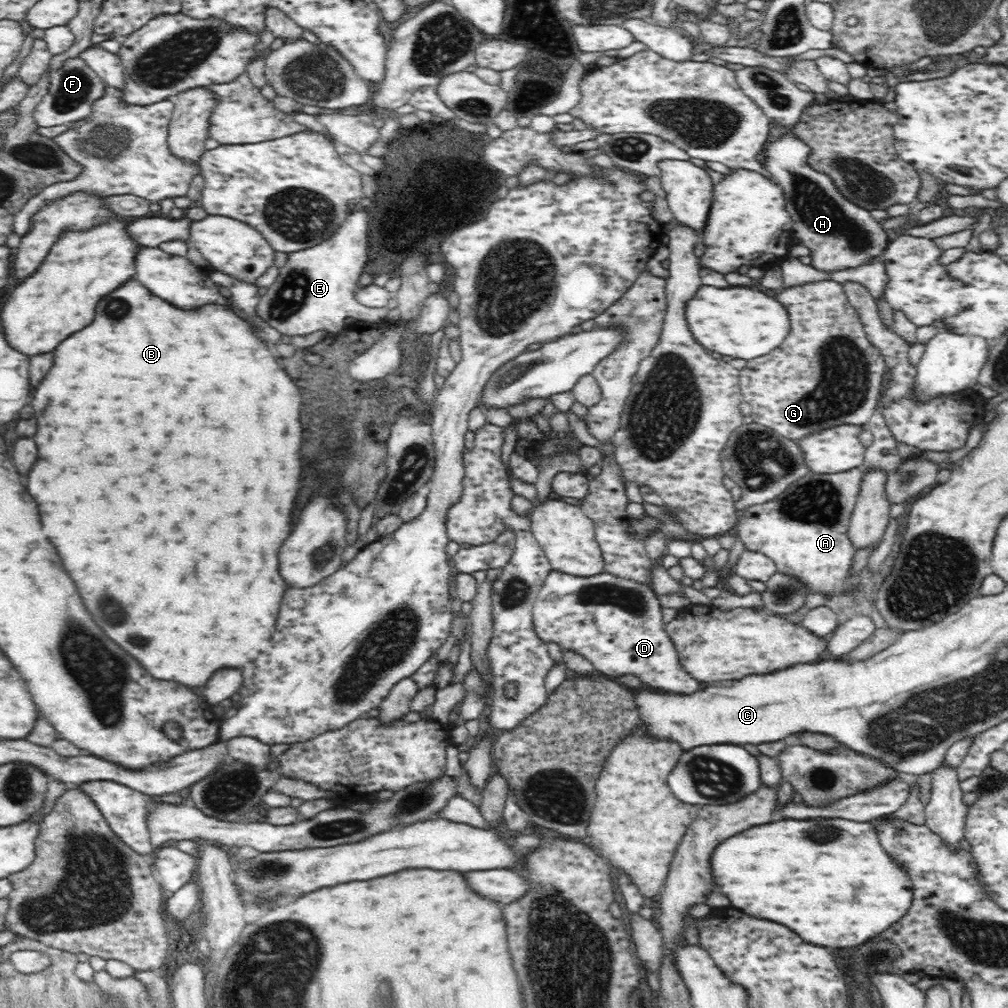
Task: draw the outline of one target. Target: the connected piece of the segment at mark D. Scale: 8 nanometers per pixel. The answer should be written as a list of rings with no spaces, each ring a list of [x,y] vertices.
[[[550,571],[533,604],[534,630],[542,641],[554,642],[562,650],[572,650],[587,658],[595,672],[617,680],[624,674],[634,674],[643,686],[658,691],[693,693],[700,683],[691,678],[676,659],[675,648],[663,630],[662,607],[652,586],[620,578],[607,572],[582,579],[563,572]]]

